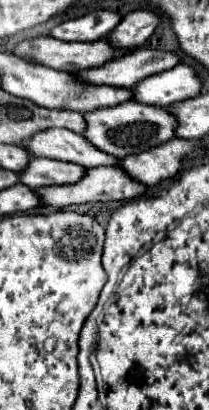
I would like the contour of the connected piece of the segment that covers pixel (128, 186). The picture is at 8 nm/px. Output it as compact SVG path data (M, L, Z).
M98 166L86 170L86 176L78 180L78 184L62 184L62 186L46 186L46 188L36 188L38 198L42 200L40 206L54 206L54 208L64 208L70 204L84 204L84 202L110 202L110 200L132 200L138 198L146 192L146 186L140 182L134 182L130 176L126 176L120 168L114 166Z

